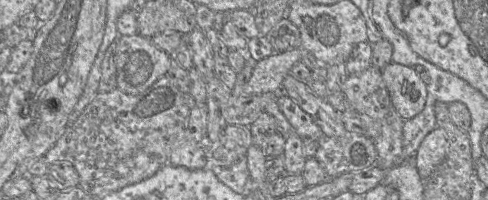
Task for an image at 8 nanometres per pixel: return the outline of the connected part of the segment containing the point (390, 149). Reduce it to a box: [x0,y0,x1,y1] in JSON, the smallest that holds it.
[341,66,405,170]

